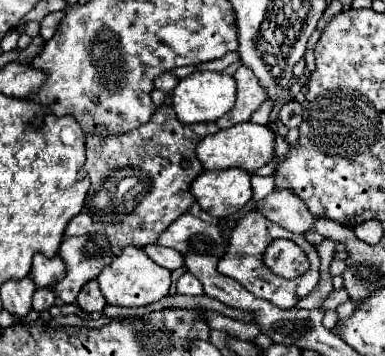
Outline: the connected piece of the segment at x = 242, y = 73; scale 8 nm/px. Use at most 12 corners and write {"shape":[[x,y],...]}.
{"shape":[[241,65],[237,101],[215,121],[219,129],[249,121],[267,97],[249,67]]}

